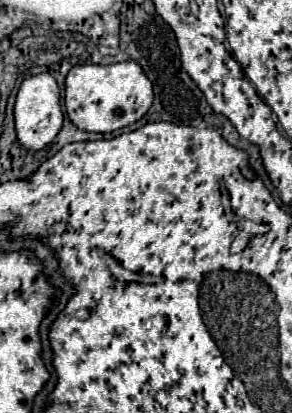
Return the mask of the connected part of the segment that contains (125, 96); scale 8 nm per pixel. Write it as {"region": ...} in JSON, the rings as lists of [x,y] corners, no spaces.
{"region":[[[134,60],[110,66],[82,64],[74,66],[66,76],[66,114],[72,124],[84,132],[110,134],[138,122],[154,102],[152,82],[142,66]]]}

